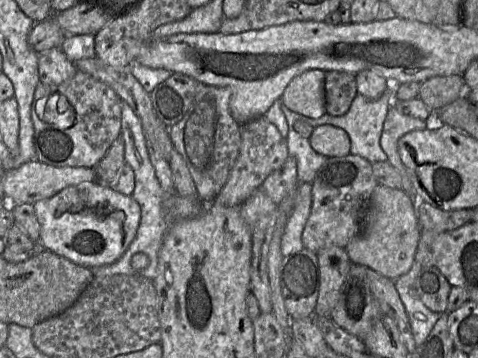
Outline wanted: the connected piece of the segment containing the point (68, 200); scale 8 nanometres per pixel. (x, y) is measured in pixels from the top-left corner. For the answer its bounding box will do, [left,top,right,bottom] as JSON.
[33,180,141,268]

